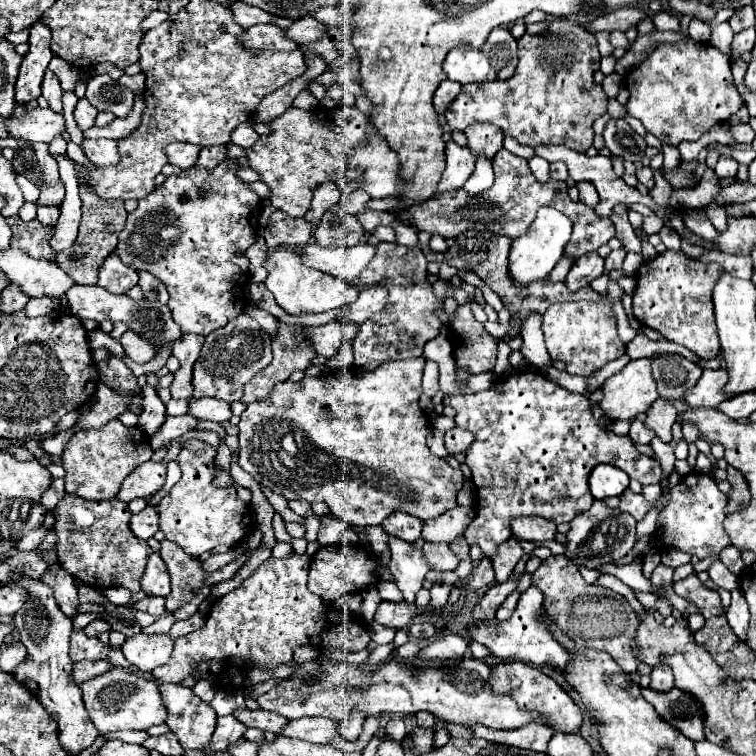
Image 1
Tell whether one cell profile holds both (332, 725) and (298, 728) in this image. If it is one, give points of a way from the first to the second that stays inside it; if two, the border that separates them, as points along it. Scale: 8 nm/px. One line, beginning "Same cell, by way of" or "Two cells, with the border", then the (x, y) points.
Same cell, by way of (315, 725)

